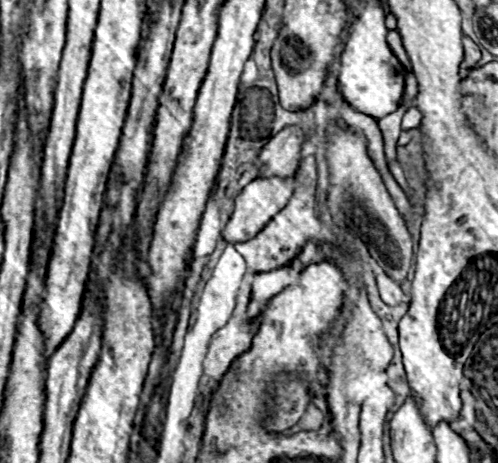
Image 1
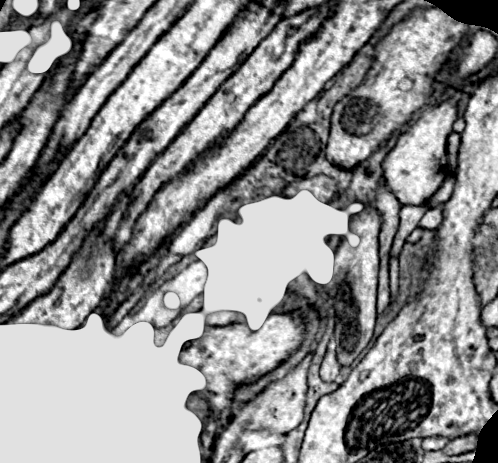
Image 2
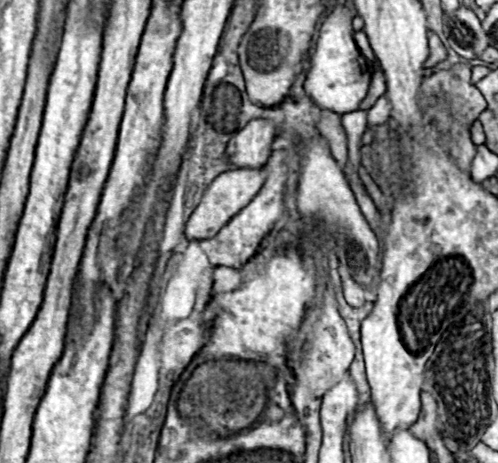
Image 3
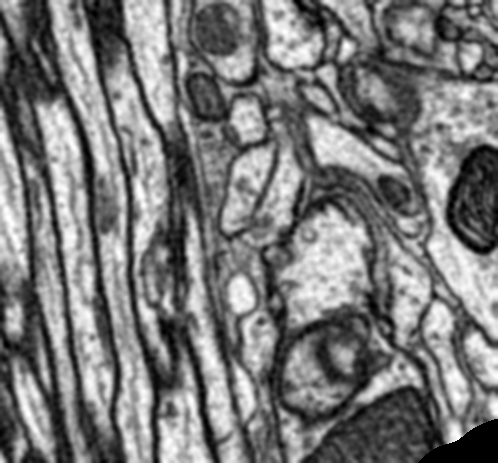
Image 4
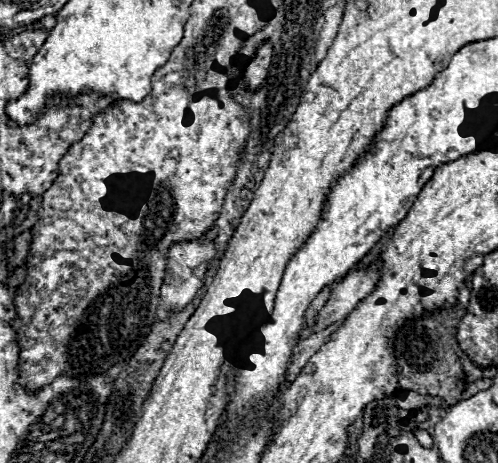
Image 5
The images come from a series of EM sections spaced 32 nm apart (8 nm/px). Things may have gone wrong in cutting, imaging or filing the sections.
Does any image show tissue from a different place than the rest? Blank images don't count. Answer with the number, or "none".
5

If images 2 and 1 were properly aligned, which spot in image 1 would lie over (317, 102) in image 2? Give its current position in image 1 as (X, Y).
(253, 57)

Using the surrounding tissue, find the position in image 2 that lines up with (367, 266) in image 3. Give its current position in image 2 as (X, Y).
(353, 353)

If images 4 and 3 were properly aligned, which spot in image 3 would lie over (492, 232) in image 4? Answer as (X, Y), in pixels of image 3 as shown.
(428, 338)

